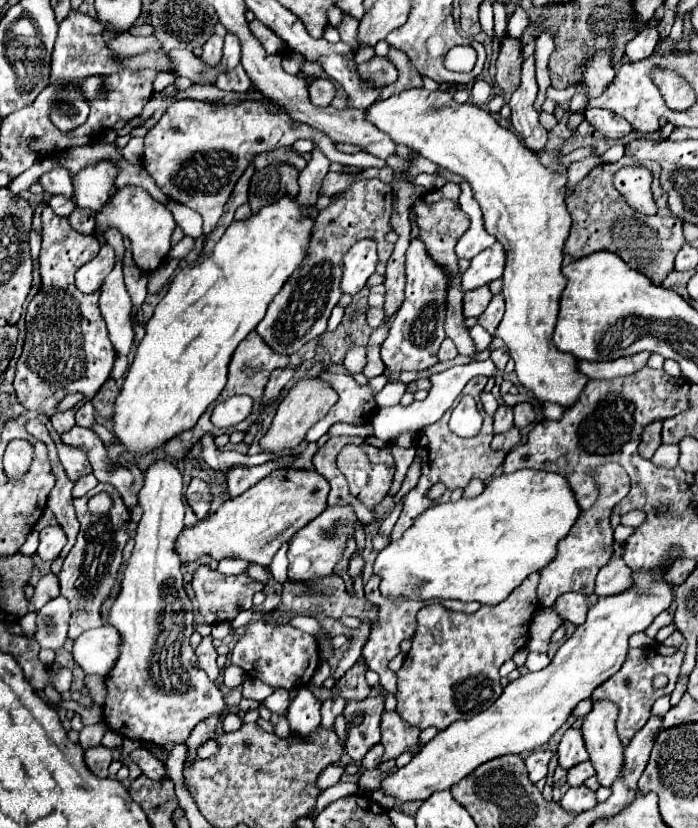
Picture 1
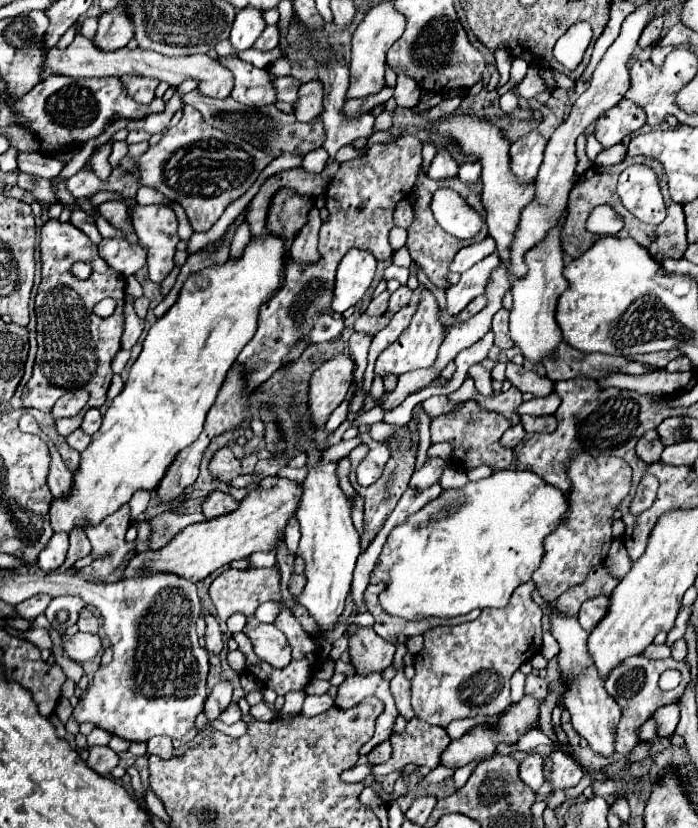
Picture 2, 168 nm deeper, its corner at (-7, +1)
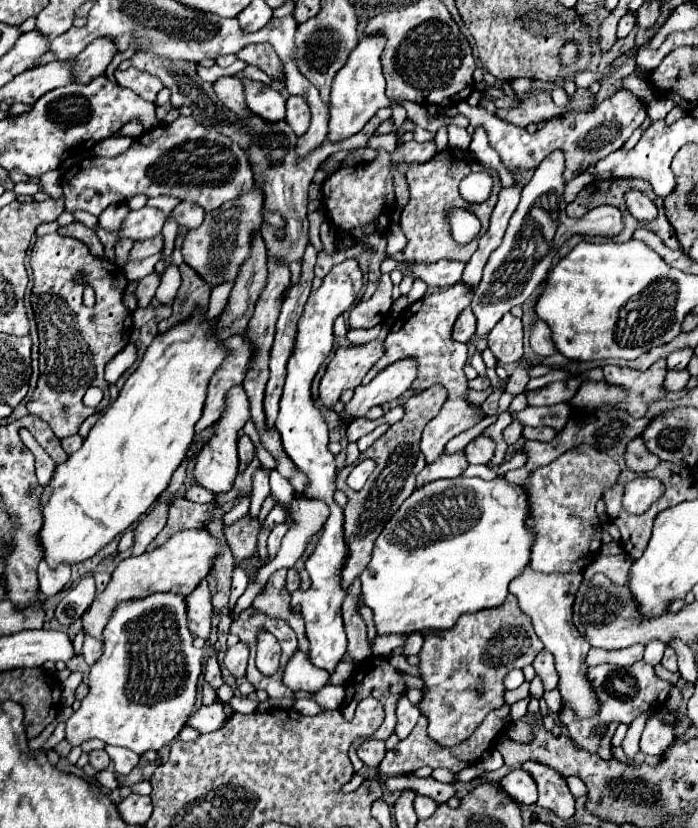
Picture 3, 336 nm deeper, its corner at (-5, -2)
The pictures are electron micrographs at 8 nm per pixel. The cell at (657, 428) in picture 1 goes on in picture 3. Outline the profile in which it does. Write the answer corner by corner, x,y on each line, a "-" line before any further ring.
641,436
627,444
625,462
627,462
627,468
637,474
645,474
659,464
659,460
645,448
645,442
641,440

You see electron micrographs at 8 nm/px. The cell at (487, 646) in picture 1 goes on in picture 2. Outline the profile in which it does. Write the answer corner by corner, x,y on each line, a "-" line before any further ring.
527,581
519,585
503,609
483,609
475,621
453,625
453,627
433,627
423,633
425,645
415,655
415,677
411,679
411,705
415,717
427,721
429,725
447,727
455,719
467,717
487,717
497,715
511,703
509,697
509,679
511,675
533,657
533,653
541,651
541,609
533,601
531,593
535,591
535,583

